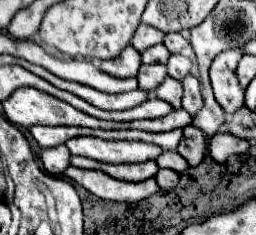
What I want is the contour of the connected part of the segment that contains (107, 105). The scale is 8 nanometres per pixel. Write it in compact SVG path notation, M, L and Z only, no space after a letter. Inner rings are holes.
M28 63L28 71L32 71L34 75L46 79L48 83L56 85L58 89L66 89L78 97L82 97L84 101L88 101L90 105L98 107L98 109L108 109L108 111L124 111L124 109L130 109L130 107L136 107L140 103L144 103L148 99L148 93L146 91L128 91L128 93L118 93L118 95L112 95L112 93L102 93L98 89L92 89L88 85L80 85L80 83L74 83L74 81L66 81L66 79L60 79L56 75L50 75L46 69L42 67L36 67L32 63Z

